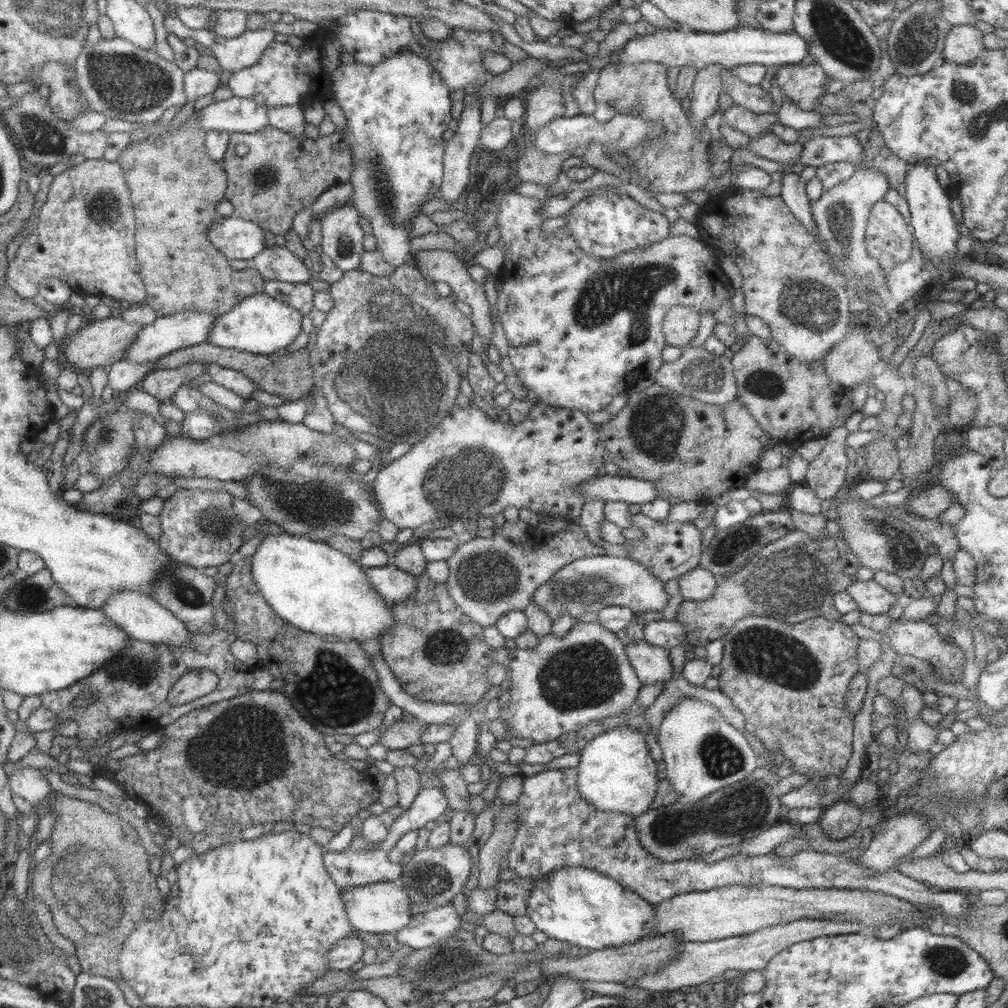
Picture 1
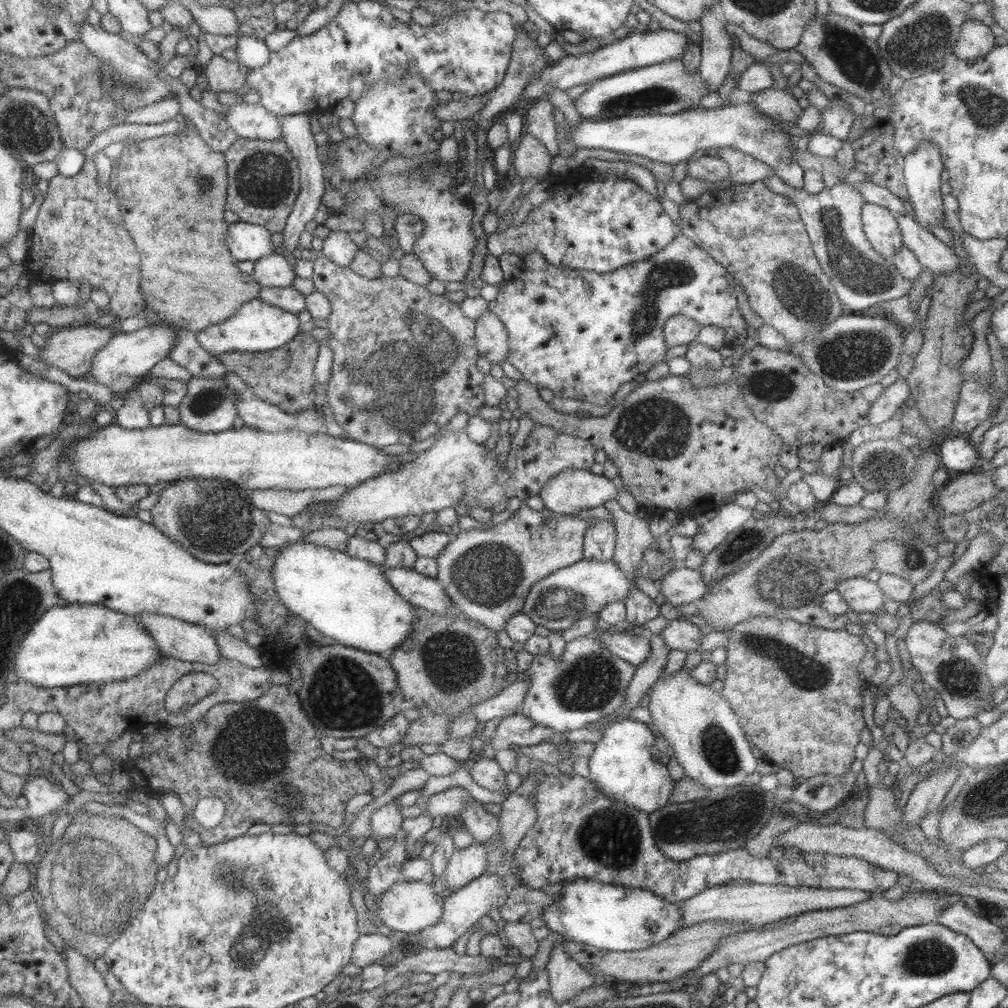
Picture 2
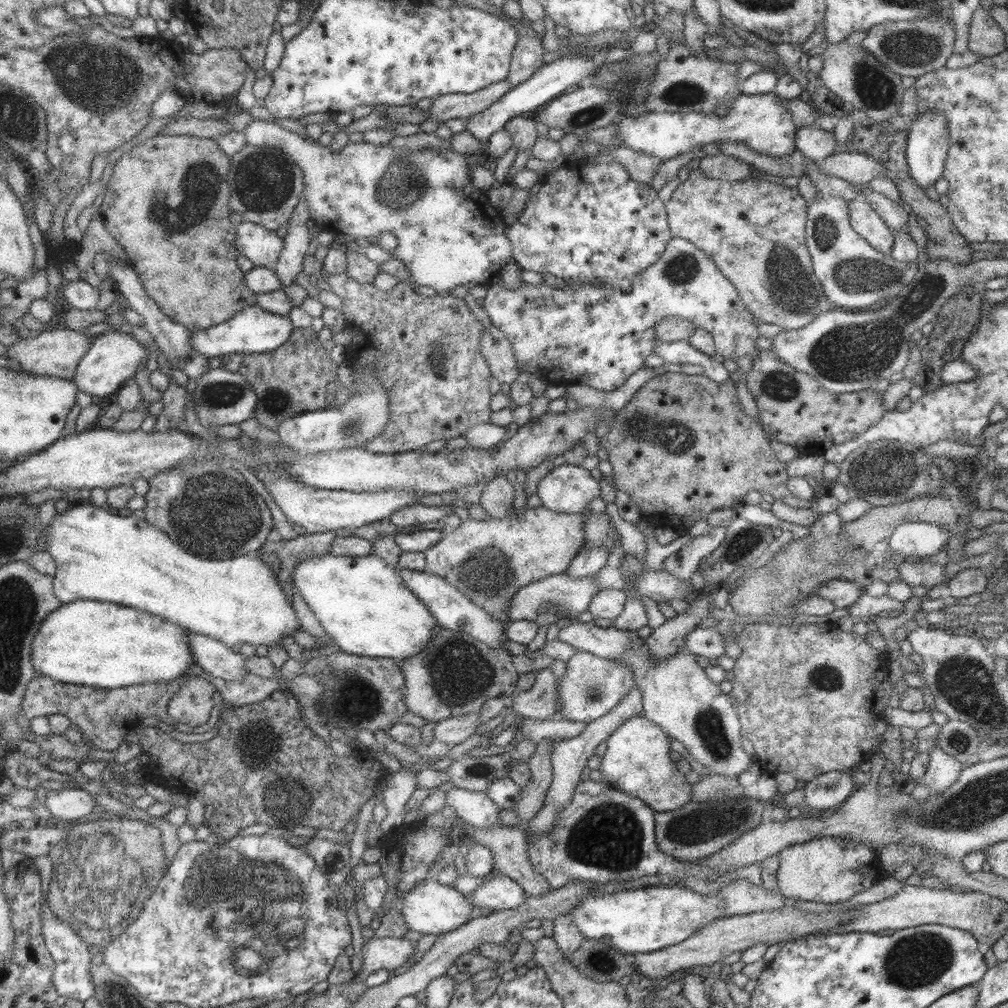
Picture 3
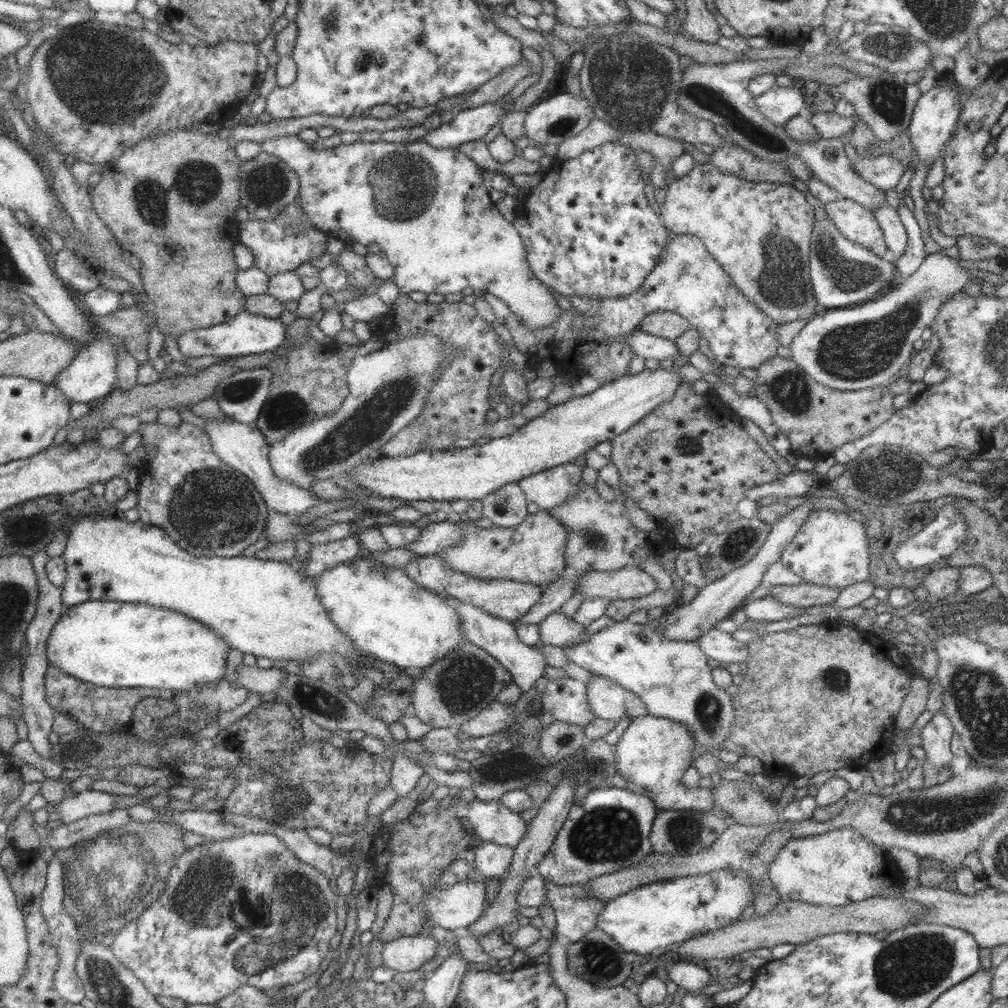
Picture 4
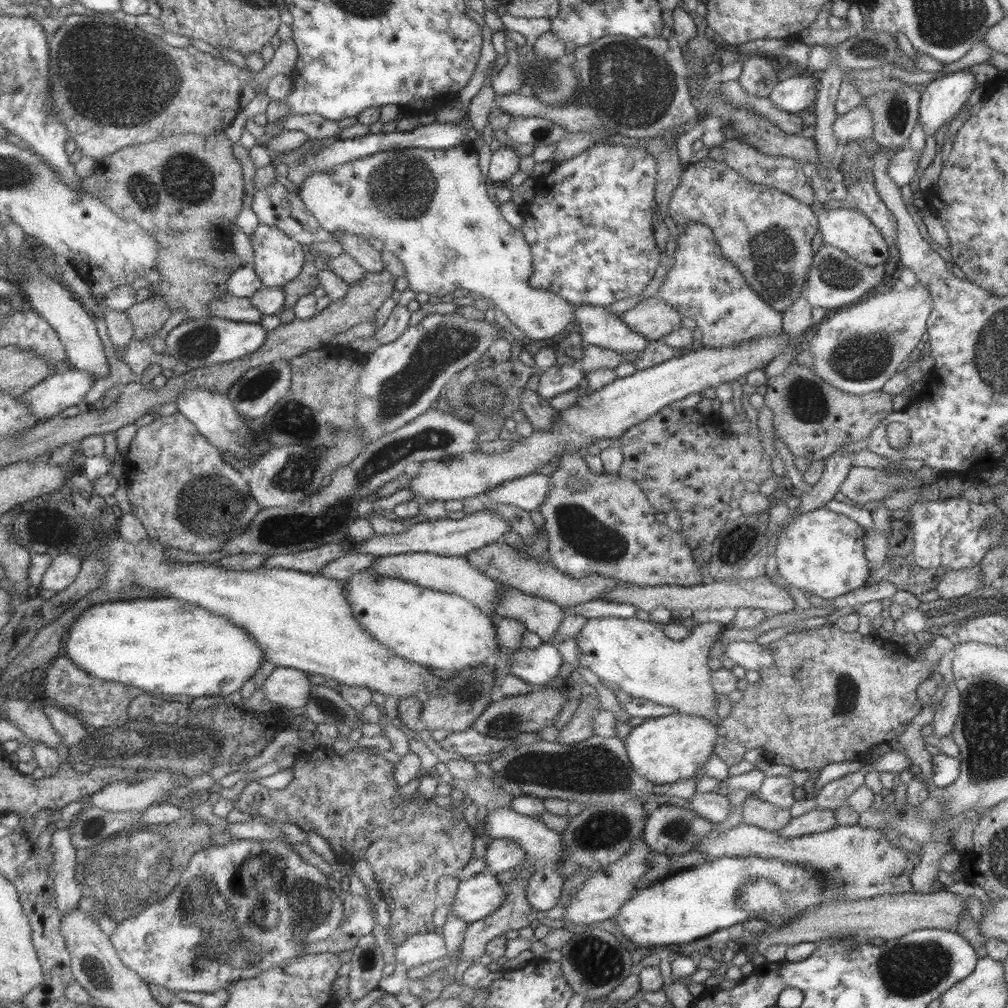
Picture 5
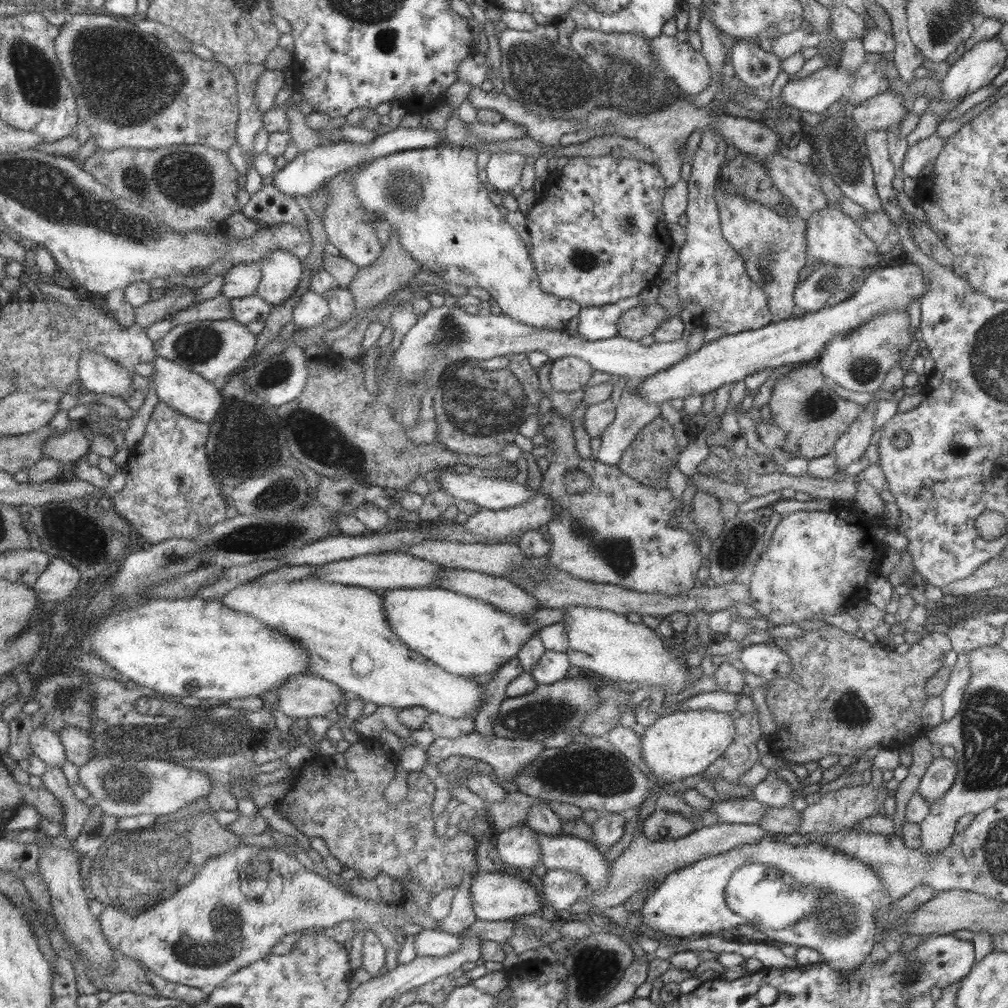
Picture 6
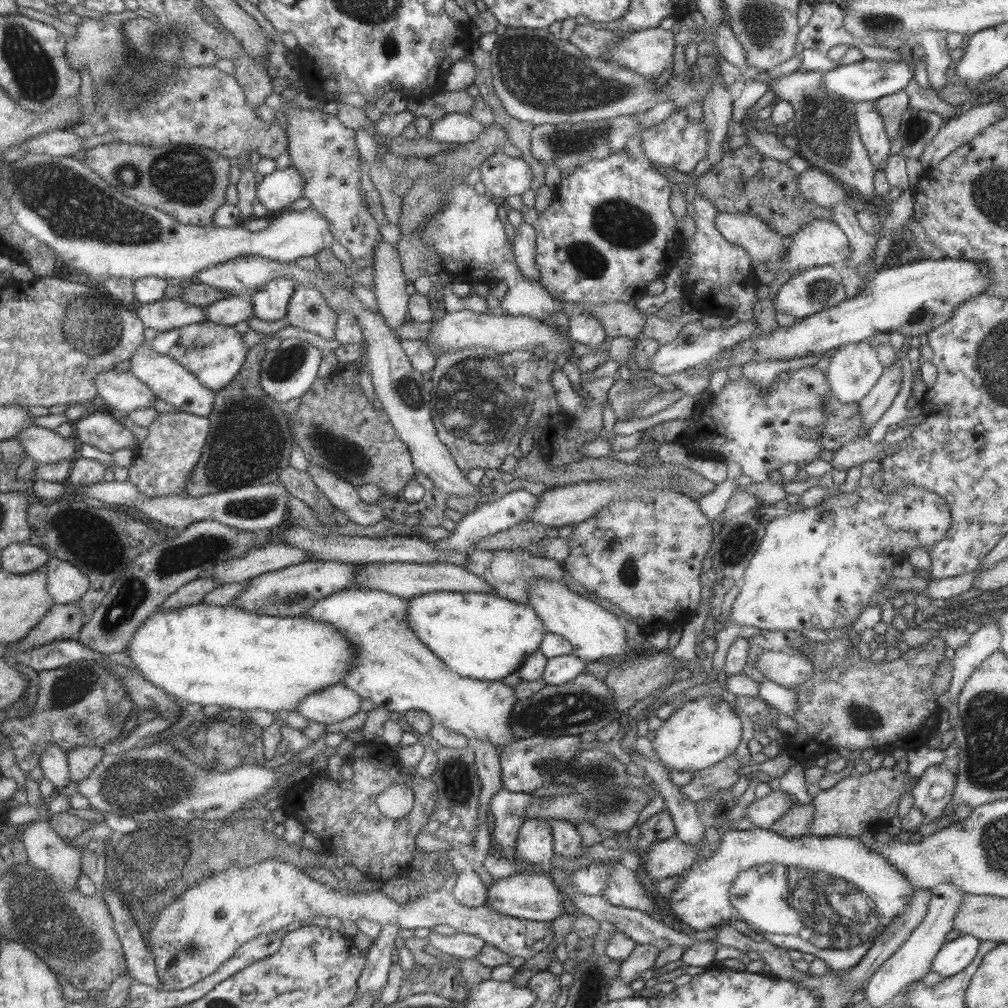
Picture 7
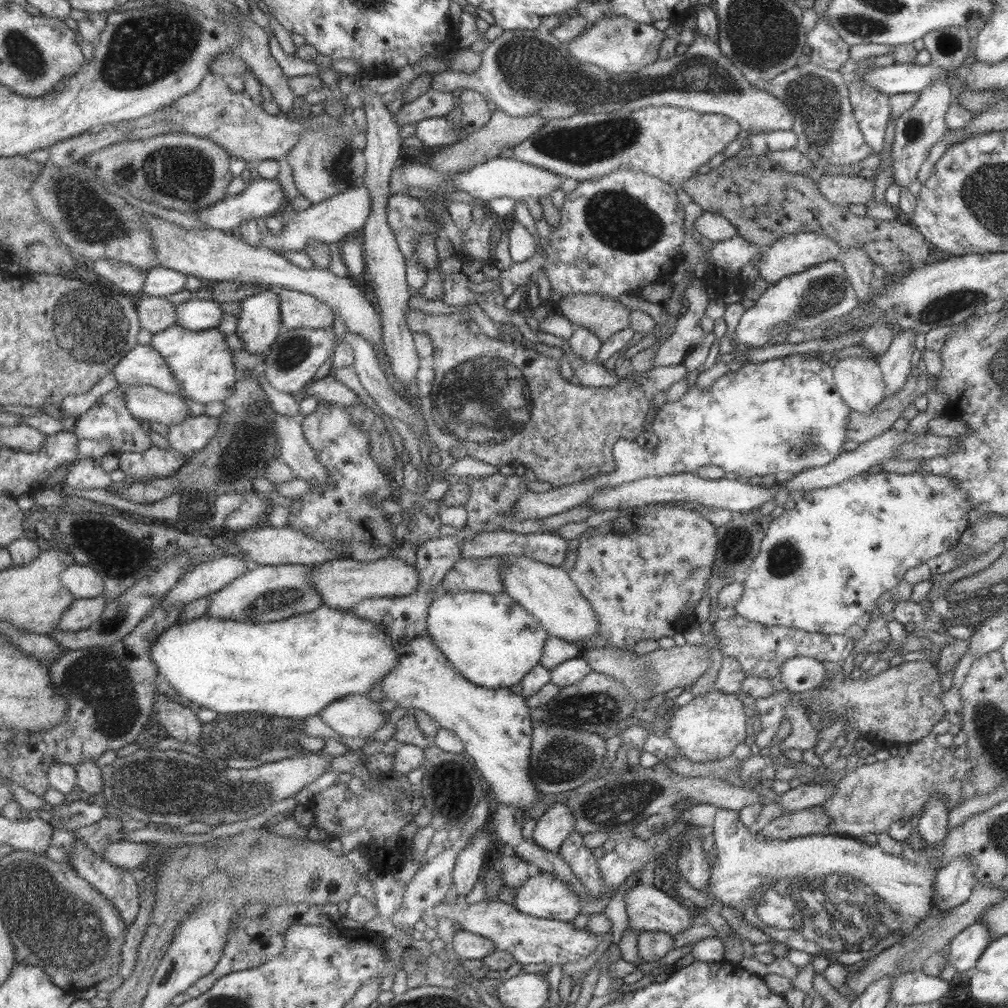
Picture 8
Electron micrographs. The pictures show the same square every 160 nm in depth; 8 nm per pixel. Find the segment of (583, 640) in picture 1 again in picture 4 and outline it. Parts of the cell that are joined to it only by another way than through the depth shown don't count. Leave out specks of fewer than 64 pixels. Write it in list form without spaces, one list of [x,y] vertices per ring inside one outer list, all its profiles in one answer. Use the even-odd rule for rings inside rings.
[[[591,674],[587,687],[585,687],[585,702],[595,718],[617,722],[624,717],[633,719],[647,715],[645,704],[635,694],[605,677],[599,677],[599,675]]]

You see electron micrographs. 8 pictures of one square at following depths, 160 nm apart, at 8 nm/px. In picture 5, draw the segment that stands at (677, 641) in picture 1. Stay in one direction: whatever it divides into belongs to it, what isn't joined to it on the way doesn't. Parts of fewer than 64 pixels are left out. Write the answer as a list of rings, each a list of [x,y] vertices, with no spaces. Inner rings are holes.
[[[729,642],[722,649],[722,656],[745,670],[759,673],[773,665],[773,656],[769,654],[769,650],[753,642]]]

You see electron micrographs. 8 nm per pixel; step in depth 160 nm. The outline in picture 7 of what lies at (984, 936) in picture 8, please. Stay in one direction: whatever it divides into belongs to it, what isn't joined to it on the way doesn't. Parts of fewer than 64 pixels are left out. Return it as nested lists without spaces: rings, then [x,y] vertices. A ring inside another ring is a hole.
[[[965,933],[944,941],[931,961],[930,971],[937,972],[941,977],[950,977],[961,972],[975,958],[979,941],[978,938]]]

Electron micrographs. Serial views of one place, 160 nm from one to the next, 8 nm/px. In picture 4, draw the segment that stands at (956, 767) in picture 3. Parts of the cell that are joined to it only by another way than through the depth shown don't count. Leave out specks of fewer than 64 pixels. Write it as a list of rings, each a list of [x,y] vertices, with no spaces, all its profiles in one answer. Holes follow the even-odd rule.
[[[943,710],[935,712],[932,718],[920,729],[921,744],[927,762],[938,773],[941,768],[949,766],[952,754],[950,740],[954,733],[951,721]]]

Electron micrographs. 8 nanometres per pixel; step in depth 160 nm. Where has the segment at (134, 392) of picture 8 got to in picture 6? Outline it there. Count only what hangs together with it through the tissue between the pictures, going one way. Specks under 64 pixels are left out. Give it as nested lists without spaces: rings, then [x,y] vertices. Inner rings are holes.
[[[82,350],[77,372],[79,389],[84,392],[125,399],[131,386],[129,370],[94,350]]]

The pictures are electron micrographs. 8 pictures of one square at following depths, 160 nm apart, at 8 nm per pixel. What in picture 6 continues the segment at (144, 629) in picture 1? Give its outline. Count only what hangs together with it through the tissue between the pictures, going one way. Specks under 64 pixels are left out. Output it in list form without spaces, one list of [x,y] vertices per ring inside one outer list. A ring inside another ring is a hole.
[[[309,673],[295,675],[275,691],[278,710],[291,718],[323,717],[341,702],[341,688]]]

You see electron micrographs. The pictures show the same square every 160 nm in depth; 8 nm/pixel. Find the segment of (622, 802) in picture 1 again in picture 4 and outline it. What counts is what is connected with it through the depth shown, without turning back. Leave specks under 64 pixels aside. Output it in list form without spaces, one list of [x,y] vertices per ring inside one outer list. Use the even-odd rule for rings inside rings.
[[[651,715],[630,719],[629,725],[619,737],[615,747],[615,774],[623,780],[646,788],[655,794],[659,808],[663,810],[714,810],[712,790],[685,788],[678,784],[682,775],[691,767],[694,738],[688,726]]]

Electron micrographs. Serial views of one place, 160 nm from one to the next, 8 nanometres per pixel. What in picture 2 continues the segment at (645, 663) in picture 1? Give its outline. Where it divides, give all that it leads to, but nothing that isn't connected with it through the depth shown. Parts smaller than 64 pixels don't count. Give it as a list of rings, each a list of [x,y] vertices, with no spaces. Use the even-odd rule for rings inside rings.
[[[625,631],[613,632],[613,634],[599,634],[599,636],[597,636],[594,632],[592,635],[595,636],[595,639],[597,639],[599,643],[601,643],[603,648],[607,648],[609,653],[628,664],[631,664],[635,668],[639,666],[641,662],[645,662],[645,660],[647,660],[647,656],[649,656],[649,652],[651,652],[648,640],[641,638],[641,636],[635,636],[635,634],[626,634]]]

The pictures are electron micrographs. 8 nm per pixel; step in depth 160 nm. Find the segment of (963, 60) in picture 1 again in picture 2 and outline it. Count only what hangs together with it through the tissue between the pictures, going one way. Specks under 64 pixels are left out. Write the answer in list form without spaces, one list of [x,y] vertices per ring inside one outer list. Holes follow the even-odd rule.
[[[964,19],[952,54],[958,59],[975,59],[985,56],[995,45],[995,37],[986,24]]]

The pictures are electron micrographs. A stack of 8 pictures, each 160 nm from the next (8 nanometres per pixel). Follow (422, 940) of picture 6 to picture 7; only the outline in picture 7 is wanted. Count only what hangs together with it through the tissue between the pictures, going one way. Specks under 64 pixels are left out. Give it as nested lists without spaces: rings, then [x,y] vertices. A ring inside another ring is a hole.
[[[431,931],[428,934],[428,940],[429,945],[435,948],[435,952],[445,952],[445,954],[458,958],[474,958],[484,945],[484,940],[465,933],[455,933],[447,936]]]

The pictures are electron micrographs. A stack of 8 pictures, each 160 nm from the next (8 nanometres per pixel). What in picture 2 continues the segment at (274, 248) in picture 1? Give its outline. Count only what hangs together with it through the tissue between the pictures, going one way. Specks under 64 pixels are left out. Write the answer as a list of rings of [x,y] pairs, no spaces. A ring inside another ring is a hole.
[[[275,252],[254,262],[252,278],[259,287],[286,288],[294,278],[293,269],[281,254]]]

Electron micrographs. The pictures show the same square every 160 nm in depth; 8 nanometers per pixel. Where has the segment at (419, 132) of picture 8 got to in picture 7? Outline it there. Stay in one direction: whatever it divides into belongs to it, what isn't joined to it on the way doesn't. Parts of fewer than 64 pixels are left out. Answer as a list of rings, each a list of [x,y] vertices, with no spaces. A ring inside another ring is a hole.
[[[459,112],[445,113],[443,117],[429,121],[428,138],[437,142],[458,145],[473,142],[485,128],[475,118]]]

